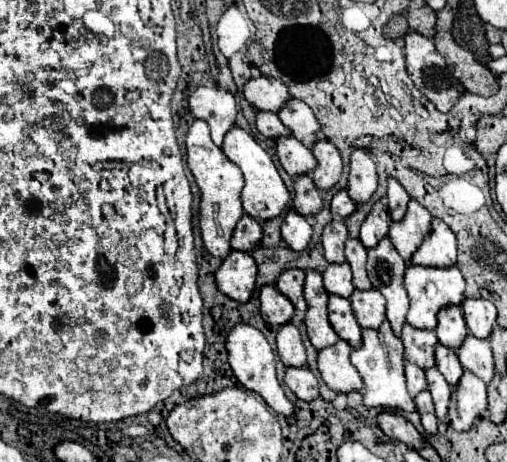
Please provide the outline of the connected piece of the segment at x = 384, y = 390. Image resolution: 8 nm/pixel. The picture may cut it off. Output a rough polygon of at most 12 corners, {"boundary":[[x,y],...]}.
{"boundary":[[387,321],[363,329],[351,363],[365,407],[415,411],[401,339]]}

